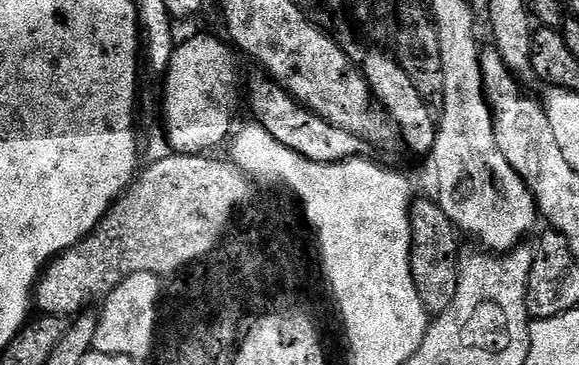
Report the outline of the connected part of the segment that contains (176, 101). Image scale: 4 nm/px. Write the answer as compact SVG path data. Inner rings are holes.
M196 35L184 42L184 40L177 46L175 53L171 57L171 61L168 63L168 72L164 76L164 82L166 82L166 97L164 99L164 123L166 125L166 137L169 147L175 154L181 155L198 155L205 154L206 152L212 151L214 147L222 144L224 141L231 136L234 126L234 115L238 107L238 99L242 97L242 79L240 83L240 75L238 73L238 63L234 55L235 50L225 41L220 41L216 37L210 35Z

